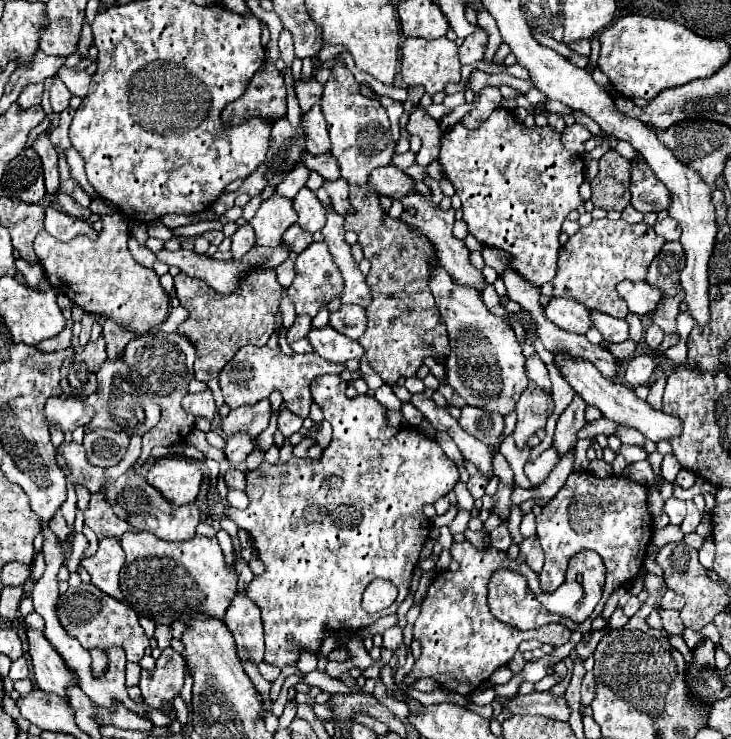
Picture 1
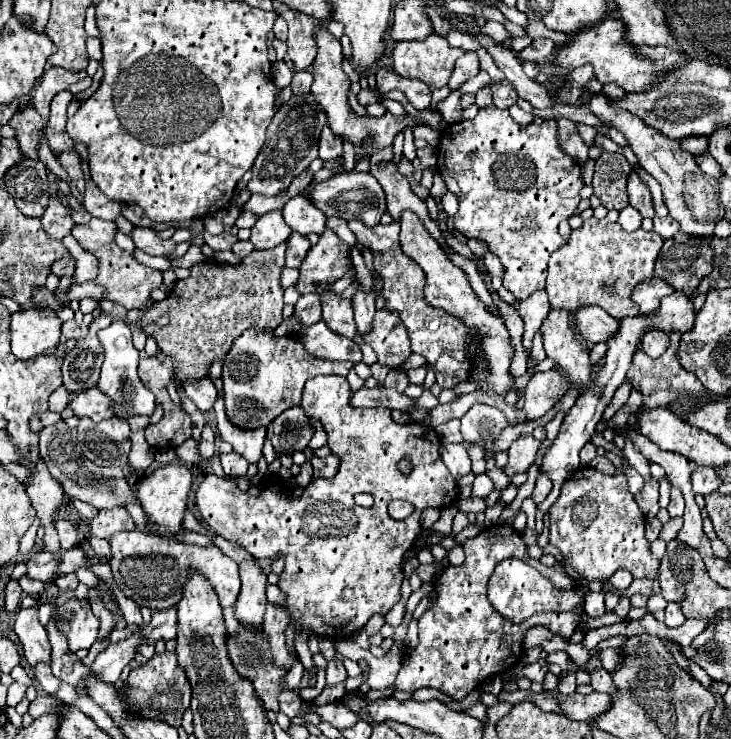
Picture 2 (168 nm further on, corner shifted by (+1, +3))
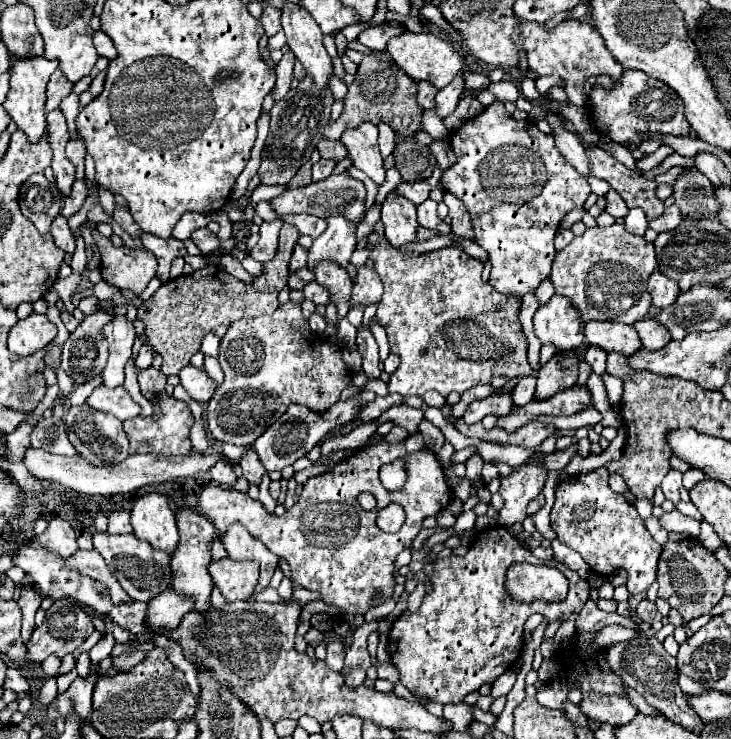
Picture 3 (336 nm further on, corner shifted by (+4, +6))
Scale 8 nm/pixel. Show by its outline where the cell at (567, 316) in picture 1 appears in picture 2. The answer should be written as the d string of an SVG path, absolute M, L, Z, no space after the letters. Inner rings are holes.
M580 307L576 311L570 311L576 323L578 333L592 343L600 343L606 341L608 337L612 337L618 331L618 321L612 319L606 311L602 311L602 307Z

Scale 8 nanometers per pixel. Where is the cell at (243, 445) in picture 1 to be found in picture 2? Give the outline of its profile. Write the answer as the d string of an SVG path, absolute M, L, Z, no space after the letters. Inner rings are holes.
M236 451L222 453L220 461L222 461L222 467L224 467L226 475L238 475L240 477L240 475L248 473L248 461L242 455L236 455Z

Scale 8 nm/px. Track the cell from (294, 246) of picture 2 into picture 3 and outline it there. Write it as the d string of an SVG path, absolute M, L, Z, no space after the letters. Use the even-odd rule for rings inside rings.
M297 244L295 250L293 250L293 256L291 256L291 264L289 264L289 268L291 268L291 272L295 272L295 270L299 270L299 268L307 268L307 250L301 248L299 244Z

